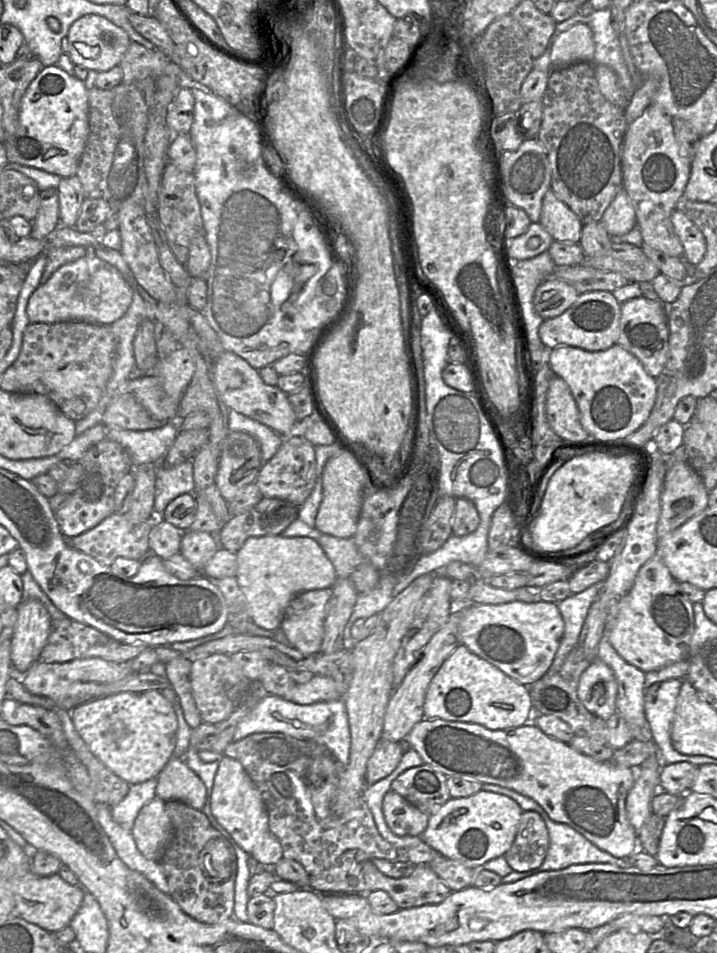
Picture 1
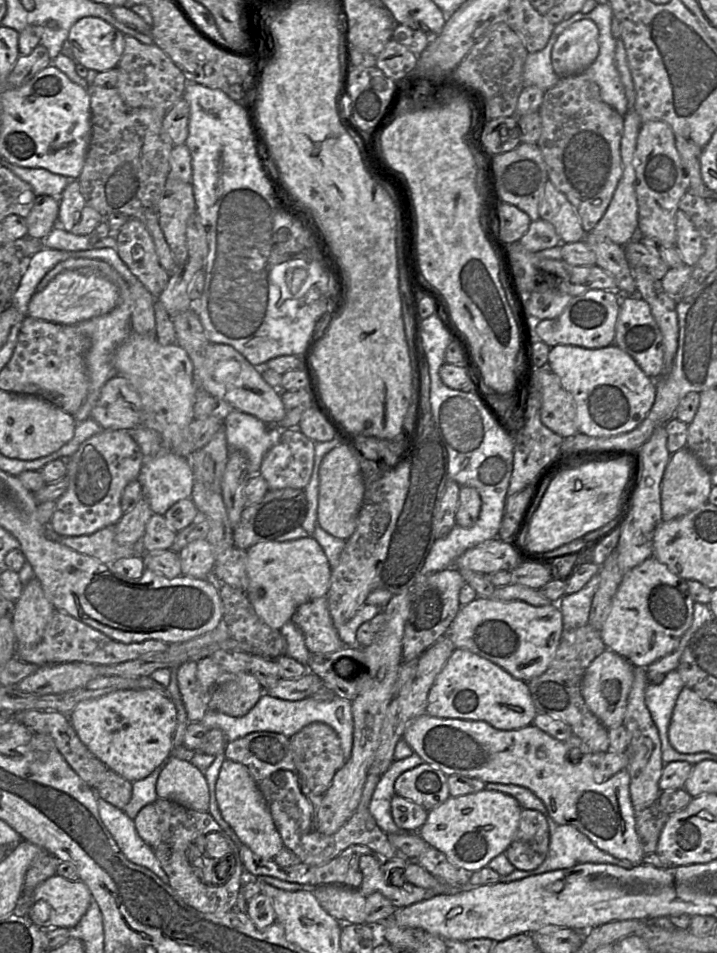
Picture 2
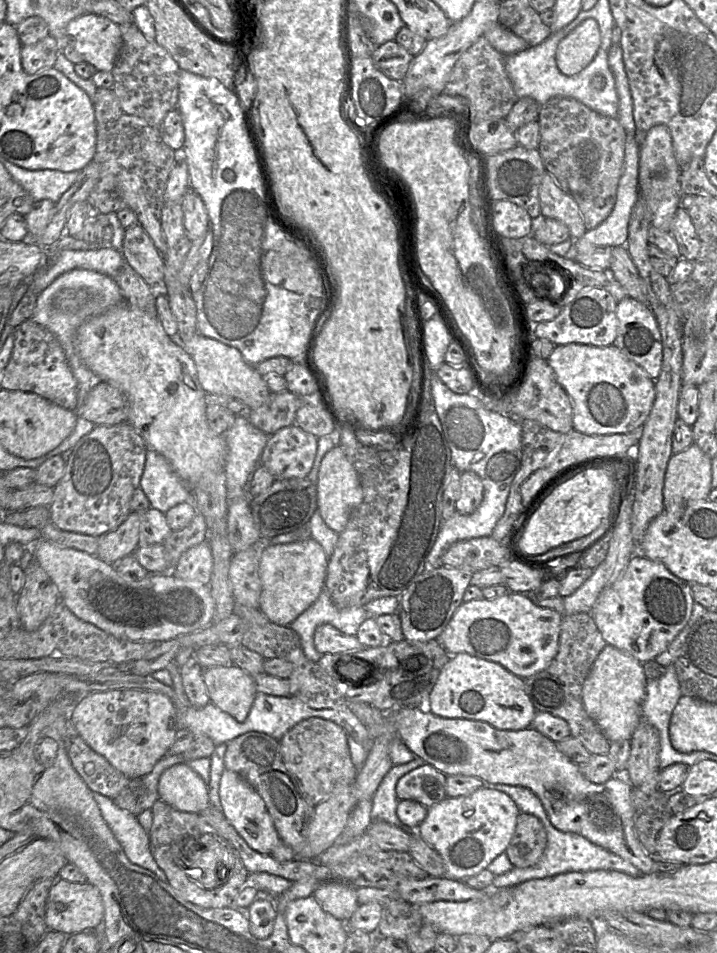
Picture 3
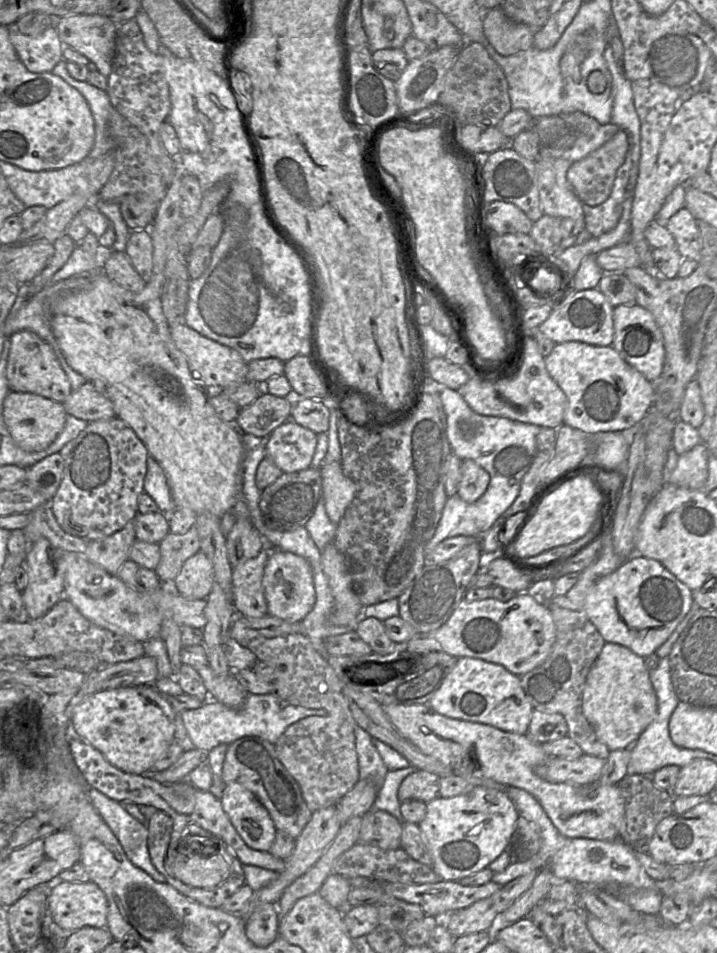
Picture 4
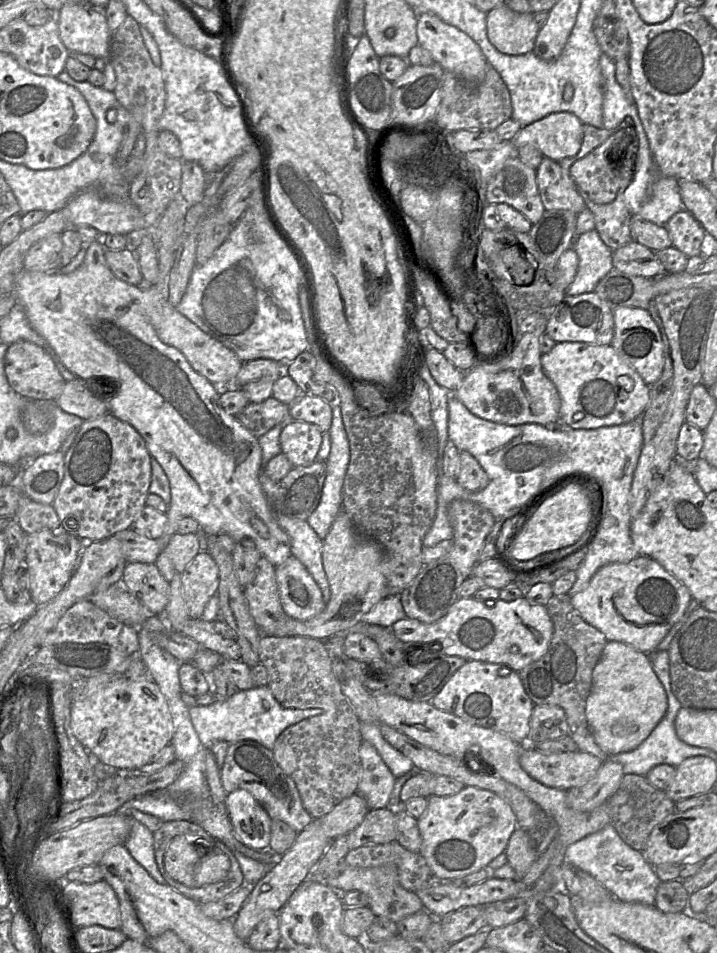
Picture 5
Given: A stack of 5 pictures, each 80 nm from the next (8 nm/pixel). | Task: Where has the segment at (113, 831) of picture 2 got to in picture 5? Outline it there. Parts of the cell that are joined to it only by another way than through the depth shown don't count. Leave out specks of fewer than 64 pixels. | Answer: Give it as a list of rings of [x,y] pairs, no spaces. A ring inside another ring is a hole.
[[[132,818],[130,833],[124,845],[152,878],[160,884],[166,883],[155,861],[153,832],[148,827]]]

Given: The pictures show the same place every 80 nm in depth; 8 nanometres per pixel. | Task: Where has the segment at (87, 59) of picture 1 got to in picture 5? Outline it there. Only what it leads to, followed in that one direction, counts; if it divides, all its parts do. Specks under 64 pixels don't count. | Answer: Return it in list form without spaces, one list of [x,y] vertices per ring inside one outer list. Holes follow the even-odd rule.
[[[68,5],[56,13],[59,24],[60,39],[70,53],[93,55],[95,58],[108,59],[103,73],[105,82],[103,88],[113,91],[116,85],[116,74],[110,62],[111,42],[113,33],[110,31],[103,9],[93,6]]]

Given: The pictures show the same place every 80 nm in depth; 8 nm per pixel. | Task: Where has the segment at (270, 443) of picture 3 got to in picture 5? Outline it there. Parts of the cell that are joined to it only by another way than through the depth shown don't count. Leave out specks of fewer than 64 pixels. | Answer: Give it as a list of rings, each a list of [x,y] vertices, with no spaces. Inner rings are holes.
[[[288,420],[282,427],[280,449],[293,467],[307,466],[316,461],[323,432],[308,422]]]

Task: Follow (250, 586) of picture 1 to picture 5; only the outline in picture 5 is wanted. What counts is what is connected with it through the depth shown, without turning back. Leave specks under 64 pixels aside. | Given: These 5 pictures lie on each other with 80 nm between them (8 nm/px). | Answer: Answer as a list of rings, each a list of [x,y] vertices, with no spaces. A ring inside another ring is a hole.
[[[291,555],[276,566],[275,577],[280,602],[288,617],[307,620],[326,608],[320,588],[296,557]]]

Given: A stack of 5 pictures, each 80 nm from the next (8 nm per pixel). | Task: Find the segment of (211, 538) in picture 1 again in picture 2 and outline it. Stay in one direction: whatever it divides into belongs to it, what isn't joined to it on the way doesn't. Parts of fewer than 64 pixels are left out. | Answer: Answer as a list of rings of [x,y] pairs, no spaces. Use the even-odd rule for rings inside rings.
[[[207,539],[190,542],[179,552],[182,576],[209,579],[214,568],[214,554]]]

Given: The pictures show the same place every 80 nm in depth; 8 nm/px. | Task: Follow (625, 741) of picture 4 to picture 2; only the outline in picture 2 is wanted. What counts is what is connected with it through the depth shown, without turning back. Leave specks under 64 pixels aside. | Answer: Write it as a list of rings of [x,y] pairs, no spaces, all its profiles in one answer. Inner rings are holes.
[[[606,648],[588,666],[582,681],[582,696],[590,711],[607,729],[623,725],[633,681],[634,666],[610,649]]]

